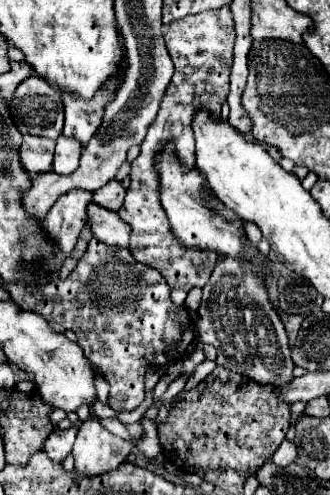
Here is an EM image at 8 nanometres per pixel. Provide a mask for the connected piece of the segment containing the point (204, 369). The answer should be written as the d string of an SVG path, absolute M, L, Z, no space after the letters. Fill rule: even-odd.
M203 361L195 371L193 371L193 375L191 375L191 379L187 379L187 383L185 383L185 387L183 387L183 391L177 395L177 397L181 397L185 391L189 391L189 389L193 389L199 381L203 381L211 371L215 369L215 361Z

